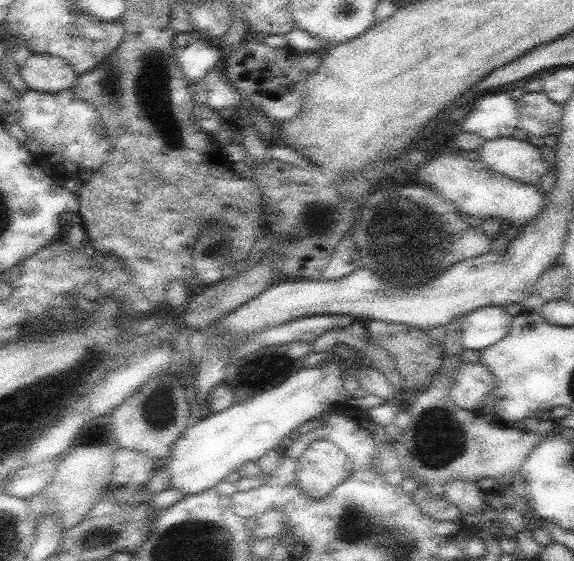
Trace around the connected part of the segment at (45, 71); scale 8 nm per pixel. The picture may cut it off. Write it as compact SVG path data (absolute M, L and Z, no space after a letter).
M30 54L19 74L31 91L38 92L70 91L78 79L70 64L50 54Z

